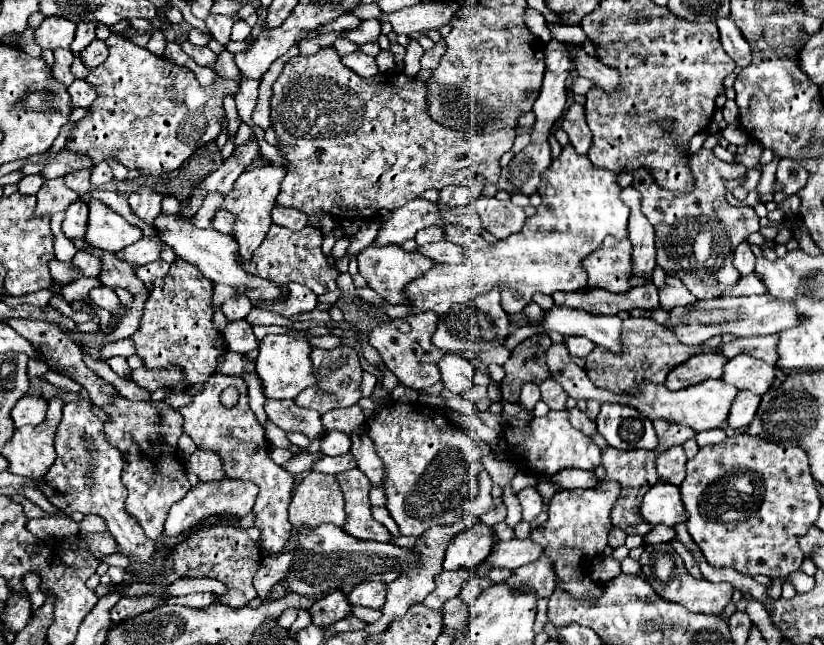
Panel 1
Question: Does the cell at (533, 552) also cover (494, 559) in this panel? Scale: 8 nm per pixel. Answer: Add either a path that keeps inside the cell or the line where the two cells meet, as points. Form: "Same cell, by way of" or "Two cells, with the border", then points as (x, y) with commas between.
Same cell, by way of (513, 552)

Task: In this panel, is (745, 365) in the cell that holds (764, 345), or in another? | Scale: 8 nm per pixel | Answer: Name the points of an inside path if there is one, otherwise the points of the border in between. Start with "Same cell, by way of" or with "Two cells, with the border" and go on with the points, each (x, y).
Two cells, with the border (728, 359), (746, 354), (753, 356), (753, 358), (764, 360), (767, 364), (776, 365)

